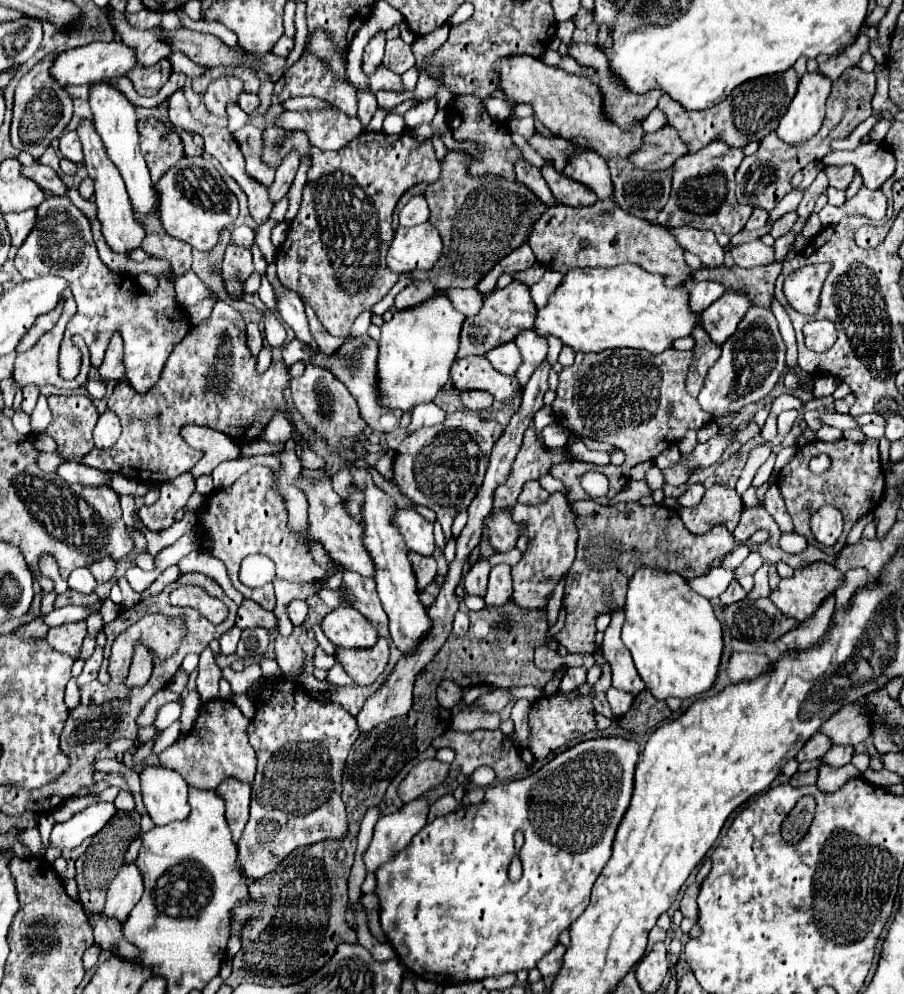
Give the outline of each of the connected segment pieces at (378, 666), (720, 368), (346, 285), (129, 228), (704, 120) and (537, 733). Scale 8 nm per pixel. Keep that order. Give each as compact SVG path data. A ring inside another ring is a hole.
M380 636L372 650L338 650L336 660L346 674L360 686L372 684L388 664L388 642Z
M752 306L738 324L738 330L722 344L722 354L718 362L710 368L706 376L706 386L698 394L698 402L702 410L712 414L712 418L720 418L726 412L742 410L750 402L758 402L760 398L764 398L776 386L784 366L786 344L778 332L778 322L774 314L770 312L770 308Z
M268 126L264 130L264 142L268 144L262 150L262 160L274 169L277 169L290 150L298 150L301 158L308 154L312 156L312 168L304 186L300 212L296 220L290 222L284 244L276 250L278 278L282 284L288 284L290 290L296 290L302 300L314 308L320 322L332 336L348 336L358 314L380 302L398 280L398 274L386 268L386 252L394 238L392 212L400 196L410 186L422 180L430 184L438 178L440 162L436 158L432 142L418 142L408 130L392 136L384 132L364 132L358 138L350 140L350 144L342 146L342 150L322 152L308 144L308 137L303 131L286 132L275 126ZM275 139L282 142L276 150Z
M82 118L76 128L82 146L84 146L84 162L88 168L88 176L96 182L96 206L98 206L98 218L102 222L102 234L106 238L106 244L112 252L128 256L132 250L140 248L144 230L140 222L134 218L134 210L130 210L130 198L126 198L126 186L122 182L122 176L118 170L114 170L114 164L110 158L106 158L106 146L102 146L102 138L98 138L98 132L94 130L94 122L88 118Z
M790 68L782 74L754 78L750 82L744 82L742 86L736 86L736 90L732 90L714 108L686 110L686 108L678 106L678 102L674 102L668 94L664 94L660 98L658 108L666 114L668 122L678 130L680 140L688 146L688 152L698 152L714 140L726 142L728 146L744 148L748 142L762 140L764 136L768 136L772 130L778 128L778 122L780 122L782 114L788 110L794 94L796 94L798 80L800 78Z
M552 694L552 696L544 696L538 702L532 704L528 720L530 720L530 728L532 728L532 740L530 740L530 750L534 754L536 760L544 760L550 752L570 744L576 738L582 738L586 732L596 728L594 722L593 705L590 704L590 698L586 696L578 696L578 700L568 702L564 696Z

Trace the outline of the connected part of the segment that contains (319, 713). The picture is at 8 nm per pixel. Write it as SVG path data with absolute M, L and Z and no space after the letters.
M278 676L278 678L264 678L262 682L262 696L258 696L256 706L258 712L248 728L248 736L250 736L250 744L258 754L258 772L256 772L256 780L252 784L252 804L250 804L250 820L242 832L242 838L238 840L238 862L244 870L244 874L248 878L262 878L266 876L270 870L274 870L294 848L298 846L308 846L308 844L316 844L316 842L324 842L324 840L342 840L348 834L348 820L346 820L346 806L342 802L342 772L344 772L344 764L346 764L346 756L352 748L352 744L356 742L360 730L356 724L356 718L352 714L348 714L340 704L318 704L314 702L306 690L302 688L302 684L294 684L292 680L288 680L286 676Z

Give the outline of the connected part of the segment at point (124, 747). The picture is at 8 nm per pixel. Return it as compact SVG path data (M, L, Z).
M121 738L111 742L110 744L108 744L107 749L115 752L116 754L129 752L133 756L137 752L137 750L134 748L134 742L126 738Z

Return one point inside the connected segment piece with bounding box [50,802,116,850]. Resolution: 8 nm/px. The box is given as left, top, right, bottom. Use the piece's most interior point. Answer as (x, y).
(69, 834)

